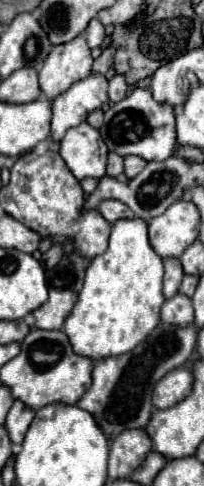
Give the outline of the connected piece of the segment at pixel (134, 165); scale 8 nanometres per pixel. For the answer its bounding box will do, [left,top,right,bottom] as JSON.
[125,155,147,179]

